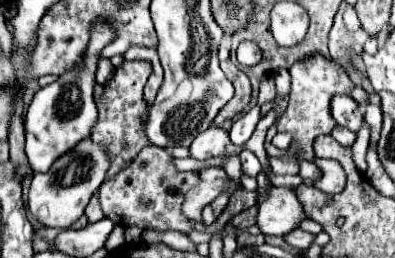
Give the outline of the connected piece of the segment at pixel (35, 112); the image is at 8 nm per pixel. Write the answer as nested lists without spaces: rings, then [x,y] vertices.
[[[100,20],[92,28],[92,40],[88,44],[86,60],[78,70],[62,74],[56,82],[48,84],[46,88],[40,88],[26,112],[24,120],[24,130],[26,130],[26,156],[34,172],[46,172],[56,158],[62,154],[74,150],[78,142],[90,138],[92,128],[98,120],[98,110],[92,98],[92,88],[96,84],[94,72],[96,72],[96,62],[100,50],[110,44],[114,38],[114,32],[110,28],[110,22]]]

